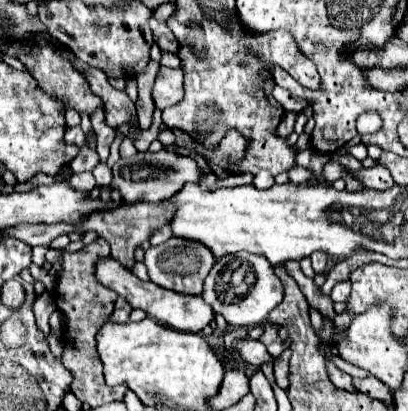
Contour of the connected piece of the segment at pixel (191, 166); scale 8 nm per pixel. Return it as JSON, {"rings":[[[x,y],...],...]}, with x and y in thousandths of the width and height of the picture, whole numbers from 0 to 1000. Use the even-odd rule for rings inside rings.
{"rings":[[[385,367],[385,372],[336,372],[331,382],[316,387],[292,387],[277,406],[277,440],[267,450],[267,465],[292,465],[297,484],[311,494],[341,494],[341,489],[370,489],[370,494],[390,494],[400,484],[414,484],[429,465],[439,465],[439,455],[449,455],[449,445],[488,445],[488,426],[493,411],[478,397],[473,382],[449,377],[434,382],[414,367]]]}

